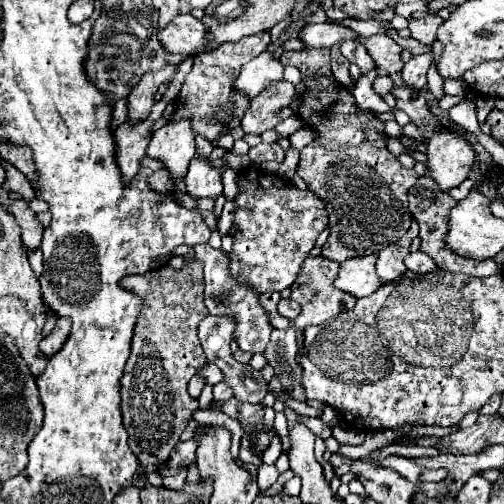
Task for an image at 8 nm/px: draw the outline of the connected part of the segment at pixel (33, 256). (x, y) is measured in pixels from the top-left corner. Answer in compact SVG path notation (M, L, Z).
M25 248L27 256L29 256L29 262L31 262L31 268L35 272L35 276L41 276L43 272L43 256L41 256L41 250L29 250Z

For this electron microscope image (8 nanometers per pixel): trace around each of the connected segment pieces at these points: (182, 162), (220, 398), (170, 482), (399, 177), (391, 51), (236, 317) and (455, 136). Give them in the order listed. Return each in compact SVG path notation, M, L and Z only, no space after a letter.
M171 120L163 128L155 130L147 148L149 158L159 158L171 172L173 180L183 176L195 154L195 136L189 120Z
M219 382L219 384L215 384L215 386L213 386L213 402L215 402L217 406L219 406L221 402L229 400L229 398L233 398L233 392L231 392L231 388L229 388L227 384Z
M182 470L175 476L168 476L163 478L163 485L170 489L182 488L186 483L187 470Z
M327 48L321 50L301 50L301 52L283 52L281 56L283 64L293 64L301 70L301 82L307 86L299 96L301 104L297 108L297 118L303 122L303 126L313 128L317 134L317 140L307 144L301 150L297 174L307 182L309 190L317 194L325 210L329 212L329 238L321 250L321 256L345 262L355 256L367 256L377 254L381 248L387 248L389 244L395 244L411 224L411 212L407 208L407 190L415 184L417 174L415 170L401 168L399 160L387 150L389 136L385 134L385 124L377 120L375 112L361 110L353 98L353 92L341 84L333 84L331 90L323 90L319 80L321 78L333 78L331 72L331 52Z
M369 36L363 38L369 56L375 60L379 76L399 72L403 68L401 62L401 46L389 36Z
M199 244L193 246L195 258L203 264L205 270L205 306L211 316L231 316L235 322L235 332L233 340L239 344L243 352L265 352L265 346L269 342L269 334L273 330L269 322L269 312L261 306L259 294L253 292L243 280L237 280L229 272L229 254L225 250L215 250L209 244Z
M459 130L433 136L427 144L427 158L431 178L439 184L443 192L447 192L467 178L477 158L477 152L473 144L465 138L465 130Z

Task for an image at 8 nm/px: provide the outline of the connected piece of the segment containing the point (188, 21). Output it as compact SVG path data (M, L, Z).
M191 14L177 16L171 24L165 26L165 30L159 30L159 42L169 52L181 52L189 56L189 52L199 54L197 48L205 44L205 24L197 20Z

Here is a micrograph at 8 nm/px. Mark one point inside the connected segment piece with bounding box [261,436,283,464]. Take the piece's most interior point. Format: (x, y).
(271, 454)

